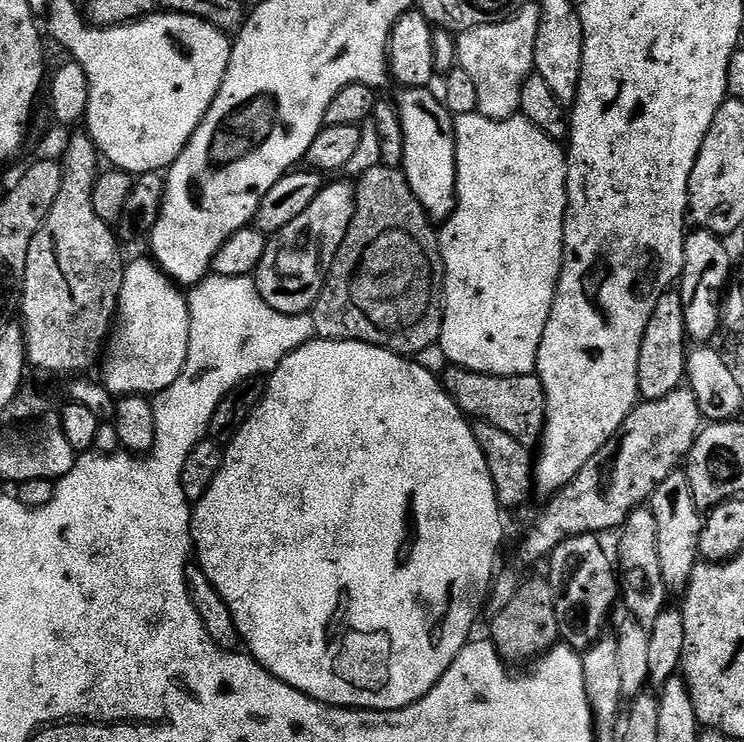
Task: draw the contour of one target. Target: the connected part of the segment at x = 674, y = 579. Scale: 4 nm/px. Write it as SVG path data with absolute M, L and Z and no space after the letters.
M687 471L671 472L666 482L662 482L658 490L654 490L650 507L654 514L654 522L658 522L658 563L662 566L662 582L666 582L669 593L683 594L687 592L692 571L696 569L700 560L700 535L704 529L702 509L694 502L694 490L690 490L690 478Z

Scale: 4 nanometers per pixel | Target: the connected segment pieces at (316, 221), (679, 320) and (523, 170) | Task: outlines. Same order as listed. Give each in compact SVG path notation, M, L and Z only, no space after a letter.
M340 178L325 183L318 198L282 230L268 236L266 254L257 266L254 279L266 306L278 314L302 316L311 313L328 277L330 266L346 238L346 230L354 218L356 189L351 183L343 184Z
M666 291L662 298L658 298L658 306L654 306L654 314L650 314L650 322L646 325L646 334L642 334L642 350L638 354L638 390L644 400L666 398L666 394L685 383L690 351L687 340L684 303L679 291Z
M477 111L464 113L455 117L452 129L456 135L456 210L452 213L452 217L443 221L438 232L440 257L444 263L444 317L442 318L438 348L444 351L444 356L449 360L447 362L449 365L465 368L471 372L481 372L491 376L531 376L536 371L536 359L538 358L538 346L542 342L542 330L546 330L546 322L550 318L550 310L554 306L554 298L556 297L556 287L560 281L560 271L564 265L564 219L568 213L568 158L565 149L557 141L551 140L545 132L538 130L538 126L534 126L519 114L510 117L508 120L491 120L481 116Z

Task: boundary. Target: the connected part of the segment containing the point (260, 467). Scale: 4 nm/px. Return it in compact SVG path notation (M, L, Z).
M319 338L309 340L307 344L303 344L289 356L285 356L284 361L267 377L264 396L260 403L256 405L252 415L246 418L246 422L238 430L238 434L233 440L227 441L222 470L218 470L218 478L214 478L214 482L210 482L210 490L206 490L204 497L195 501L192 508L190 540L194 545L195 563L199 564L200 569L206 574L206 578L210 578L214 590L218 590L218 594L222 594L226 606L230 606L230 614L234 618L247 655L257 660L271 676L278 678L286 686L298 690L303 696L309 696L311 700L330 704L334 708L393 712L399 708L409 708L412 704L418 703L423 696L430 694L430 690L434 690L434 686L442 678L442 674L446 674L446 670L450 670L454 658L458 658L460 651L470 642L470 637L473 635L473 633L471 634L472 627L475 626L480 611L482 613L485 611L494 573L497 571L497 569L495 570L496 555L499 554L500 543L504 540L504 524L500 521L502 509L496 497L494 482L490 478L490 466L486 466L486 458L474 438L469 417L465 416L460 407L449 398L443 383L437 377L435 380L422 365L416 363L420 362L399 356L397 352L387 352L385 348L379 348L373 344L363 344L353 340L321 340Z

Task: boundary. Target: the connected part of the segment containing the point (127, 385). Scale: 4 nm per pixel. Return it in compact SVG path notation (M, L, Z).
M151 258L128 260L114 323L99 361L99 379L113 397L155 397L182 374L190 346L190 310L187 295Z

